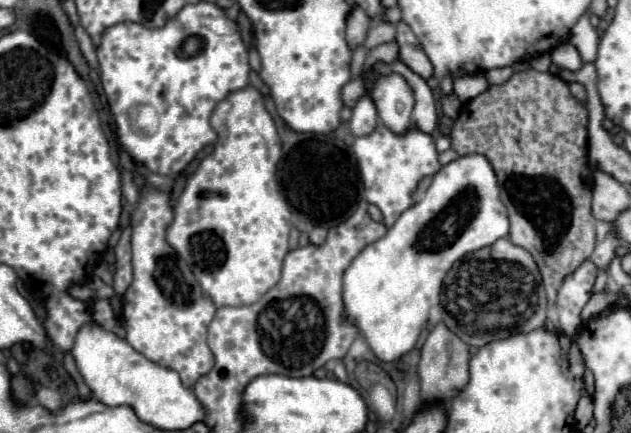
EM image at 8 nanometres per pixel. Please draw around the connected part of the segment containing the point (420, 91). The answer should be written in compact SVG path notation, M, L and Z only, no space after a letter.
M379 62L375 66L379 72L397 72L401 76L405 76L409 80L409 84L413 86L413 92L415 92L415 108L413 108L413 124L417 128L421 128L423 132L431 134L437 130L437 108L435 108L435 98L433 98L433 92L431 88L427 86L427 82L415 74L409 66L405 66L403 62L393 62L393 64L383 64Z

